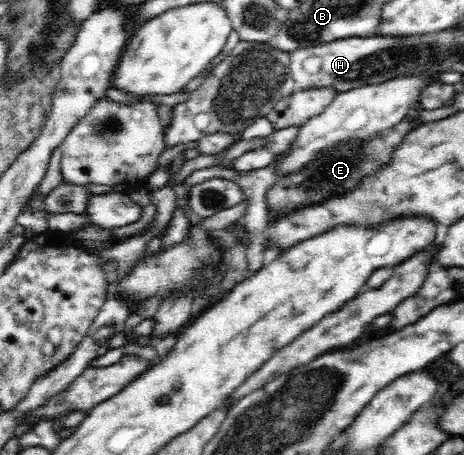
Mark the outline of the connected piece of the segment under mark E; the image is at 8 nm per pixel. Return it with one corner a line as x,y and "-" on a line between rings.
421,116
403,117
397,124
385,130
384,133
377,133
372,139
349,139
341,143
332,144
320,152
314,159
311,159
302,169
289,171
287,175
281,175
274,184
267,188
265,195
265,206
267,207
267,218
269,224
275,223
279,218
285,218
301,208
311,208
315,204
323,204
325,200
333,196
343,196
347,192
353,192
359,188
361,180
375,176
381,168
393,160
393,152
397,146
405,140
409,132
423,124

